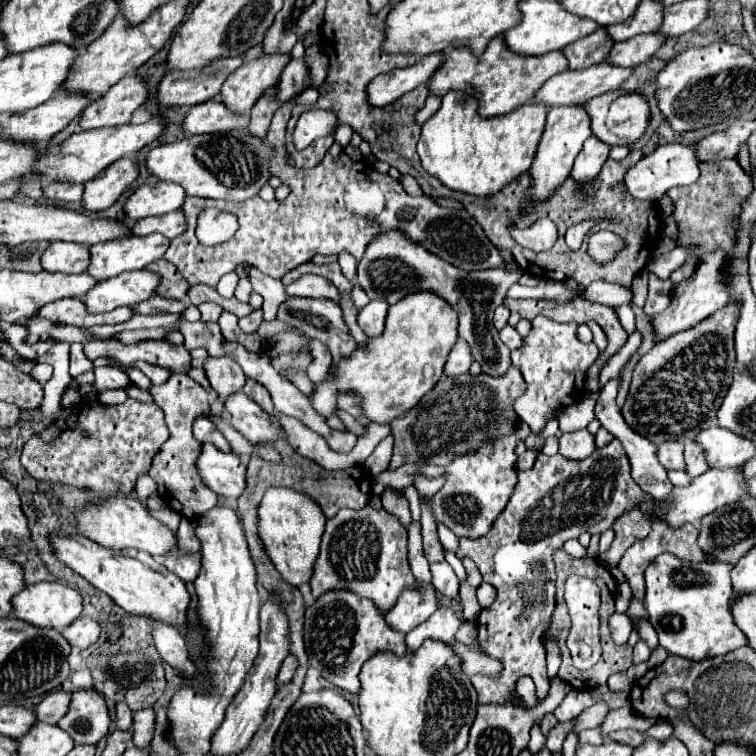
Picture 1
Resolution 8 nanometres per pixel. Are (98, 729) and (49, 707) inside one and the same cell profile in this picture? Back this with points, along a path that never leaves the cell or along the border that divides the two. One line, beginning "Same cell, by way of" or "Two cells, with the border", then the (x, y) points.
Two cells, with the border (57, 725), (57, 723), (69, 712), (72, 692)

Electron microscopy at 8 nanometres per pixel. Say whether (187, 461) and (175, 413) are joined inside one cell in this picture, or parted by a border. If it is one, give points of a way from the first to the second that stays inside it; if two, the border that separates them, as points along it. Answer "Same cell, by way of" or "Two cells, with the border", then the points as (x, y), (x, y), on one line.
Same cell, by way of (185, 437)

